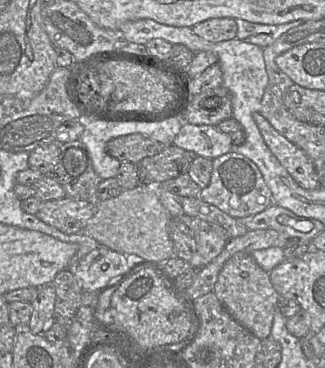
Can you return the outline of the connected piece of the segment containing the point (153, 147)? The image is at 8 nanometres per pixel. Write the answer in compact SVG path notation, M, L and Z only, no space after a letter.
M141 133L122 135L106 143L106 153L119 162L138 164L142 159L154 156L167 146Z

